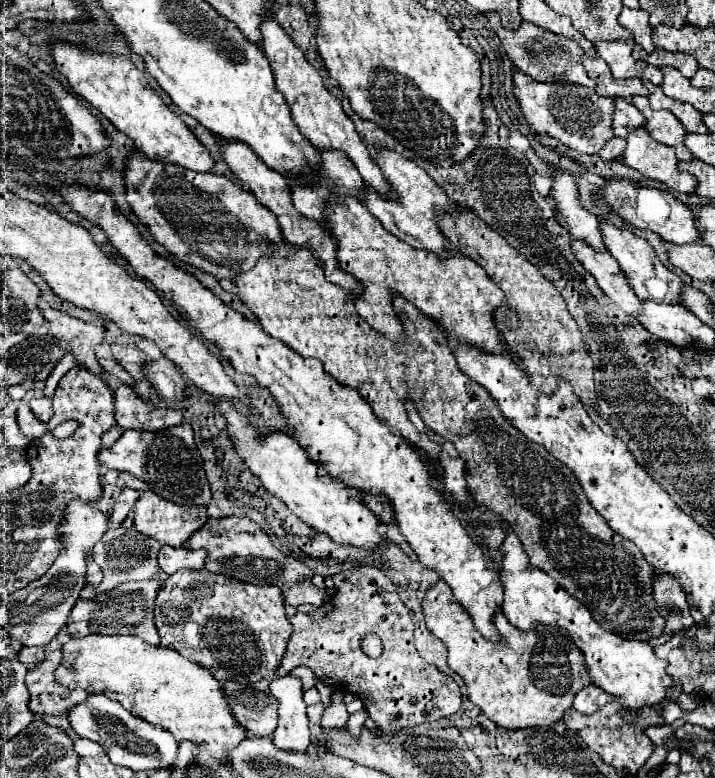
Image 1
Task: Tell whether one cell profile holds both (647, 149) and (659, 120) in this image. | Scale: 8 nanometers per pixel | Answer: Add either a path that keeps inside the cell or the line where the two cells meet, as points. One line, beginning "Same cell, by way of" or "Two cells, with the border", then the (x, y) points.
Two cells, with the border (644, 127), (648, 134), (650, 134), (651, 139), (668, 146), (673, 146), (679, 161)

